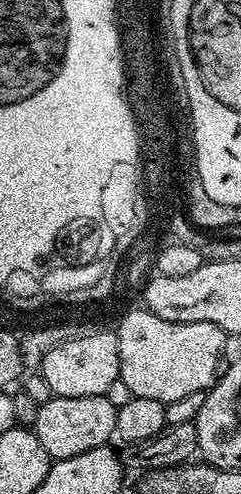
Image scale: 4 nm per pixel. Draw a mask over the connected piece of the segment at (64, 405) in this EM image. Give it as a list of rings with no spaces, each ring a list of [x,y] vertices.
[[[52,396],[37,407],[32,424],[39,444],[47,451],[50,459],[79,456],[79,452],[91,452],[91,448],[106,445],[117,433],[117,407],[108,396]]]

